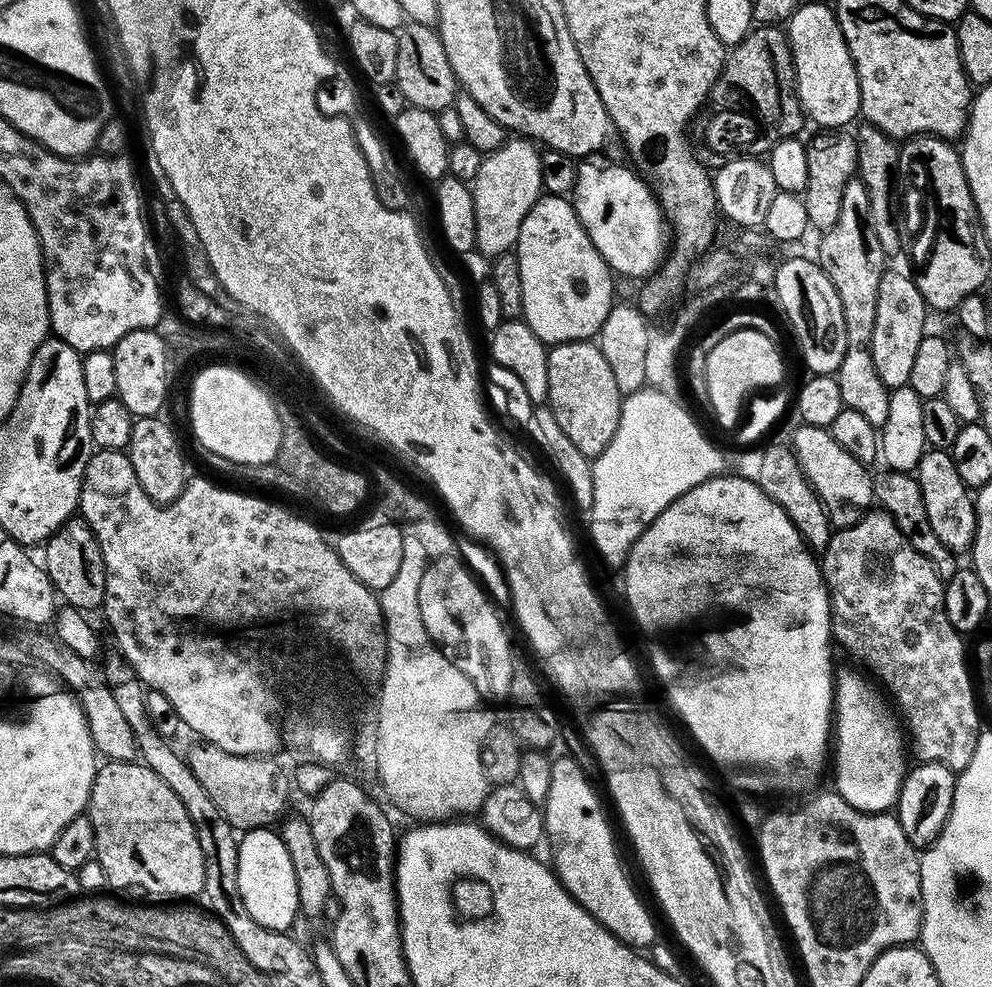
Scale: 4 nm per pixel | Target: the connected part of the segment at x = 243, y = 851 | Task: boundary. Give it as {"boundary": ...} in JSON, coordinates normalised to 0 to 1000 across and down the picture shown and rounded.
{"boundary":[[[256,839],[247,842],[240,854],[240,906],[247,915],[247,922],[262,939],[274,944],[289,945],[302,924],[300,894],[296,890],[296,877],[292,877],[292,865],[284,853],[281,842],[274,839]]]}

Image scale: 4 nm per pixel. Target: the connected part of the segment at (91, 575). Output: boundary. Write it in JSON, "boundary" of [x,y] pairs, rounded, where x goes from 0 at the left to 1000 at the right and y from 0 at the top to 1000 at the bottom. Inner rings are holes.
{"boundary":[[[84,525],[68,527],[54,542],[42,552],[42,574],[50,590],[56,595],[57,605],[68,615],[79,616],[86,622],[104,617],[107,602],[107,573],[103,569],[103,557]]]}

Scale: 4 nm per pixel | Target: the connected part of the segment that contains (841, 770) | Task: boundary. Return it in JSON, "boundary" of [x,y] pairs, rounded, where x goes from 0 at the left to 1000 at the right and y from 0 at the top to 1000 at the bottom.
{"boundary":[[[844,680],[842,682],[841,770],[843,766],[843,794],[841,794],[841,798],[851,812],[857,817],[861,817],[866,823],[891,825],[903,815],[913,785],[913,777],[911,778],[913,746],[909,741],[908,730],[901,724],[896,710],[889,704],[888,698],[882,692],[879,693],[874,693],[863,681]]]}

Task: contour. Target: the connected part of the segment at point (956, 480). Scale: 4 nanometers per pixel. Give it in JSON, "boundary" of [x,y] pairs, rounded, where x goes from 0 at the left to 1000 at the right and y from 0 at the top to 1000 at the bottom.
{"boundary":[[[952,456],[932,457],[930,464],[927,465],[925,472],[921,475],[921,481],[929,496],[929,509],[933,513],[933,525],[938,525],[938,533],[942,537],[942,541],[946,541],[950,553],[954,553],[965,561],[975,560],[979,556],[984,540],[984,512],[981,499],[970,488],[959,461]]]}

